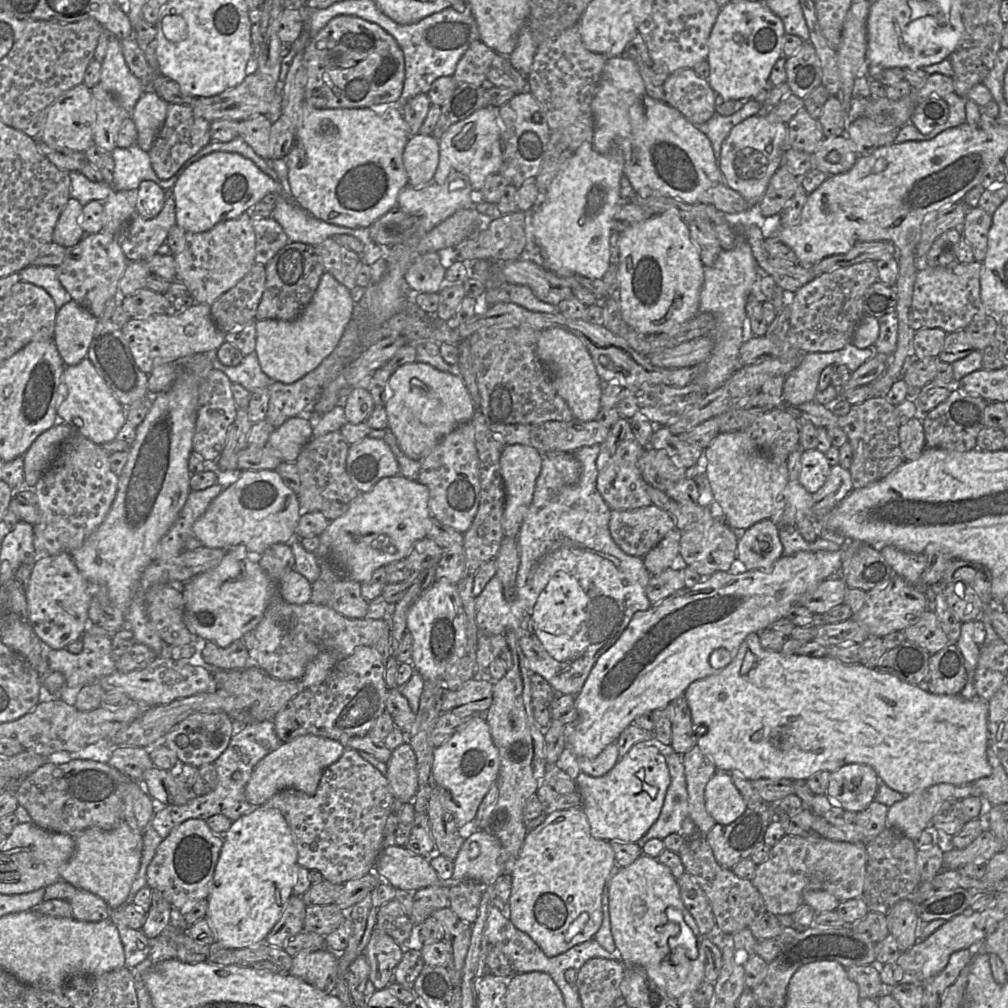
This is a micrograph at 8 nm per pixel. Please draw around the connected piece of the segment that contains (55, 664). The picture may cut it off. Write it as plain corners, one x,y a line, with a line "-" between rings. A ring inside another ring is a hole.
84,632
80,639
83,649
78,654
72,654
66,648
47,651
49,671
62,673
65,688
69,690
78,691
116,671
116,658
111,654
110,636

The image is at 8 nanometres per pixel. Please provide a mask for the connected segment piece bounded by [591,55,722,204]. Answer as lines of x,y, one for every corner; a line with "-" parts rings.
630,57
607,59
591,109
593,148
602,154
612,148
621,150
624,175
641,197
659,193
696,204
705,198
707,190
722,182
709,138
677,109
647,94
638,67

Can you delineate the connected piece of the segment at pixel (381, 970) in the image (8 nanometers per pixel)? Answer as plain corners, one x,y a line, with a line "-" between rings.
374,927
364,952
369,965
369,977
376,990
393,981
393,971
401,961
403,949
392,937

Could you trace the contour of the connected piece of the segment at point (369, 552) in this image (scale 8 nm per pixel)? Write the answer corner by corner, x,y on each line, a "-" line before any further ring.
402,475
382,478
370,491
359,493
343,516
329,522
319,536
317,557
332,558
347,578
359,583
376,569
406,559
414,545
428,537
429,495
428,487
417,480

